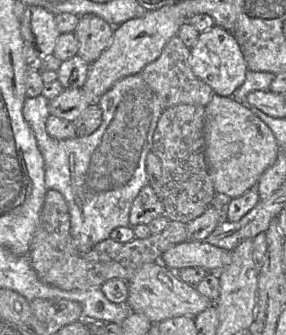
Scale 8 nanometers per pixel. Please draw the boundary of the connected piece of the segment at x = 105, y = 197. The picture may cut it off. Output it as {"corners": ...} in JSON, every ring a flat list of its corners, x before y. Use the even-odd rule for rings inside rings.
{"corners":[[140,73,129,75,117,81,98,100,102,111,101,125,88,136,58,140,46,131,49,116,49,100,42,94,34,98,26,97,23,117,31,126,38,148,45,164,45,185,47,190,59,191,65,198,71,224,71,235,81,253,89,252,100,241,110,238,110,233,118,227,128,227,132,203,140,190,149,184,146,170,147,154,152,150,153,135,164,108,156,94,145,83]]}

